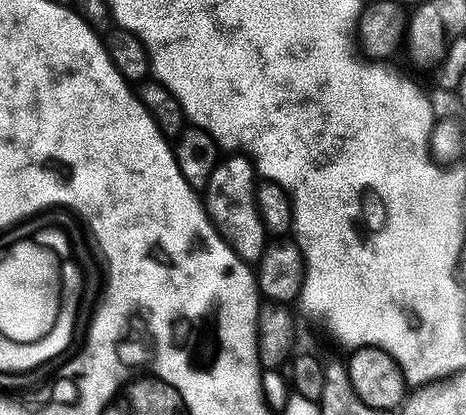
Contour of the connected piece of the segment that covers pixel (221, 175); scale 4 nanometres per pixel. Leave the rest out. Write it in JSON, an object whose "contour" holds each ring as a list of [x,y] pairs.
{"contour":[[[228,154],[217,164],[214,174],[210,174],[210,182],[202,196],[208,217],[216,225],[217,232],[238,258],[249,262],[259,261],[266,247],[264,223],[256,208],[257,183],[255,163],[243,154]]]}

